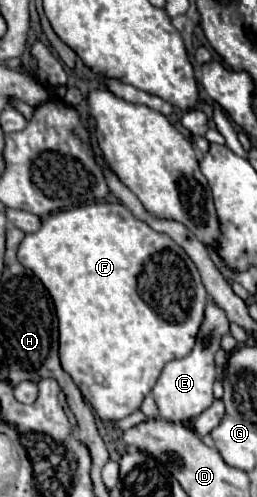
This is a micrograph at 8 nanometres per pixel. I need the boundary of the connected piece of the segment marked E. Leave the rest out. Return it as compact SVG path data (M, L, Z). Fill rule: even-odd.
M209 300L207 308L205 308L205 320L203 320L201 330L199 330L199 334L197 334L197 344L195 344L195 348L191 350L189 356L185 356L185 358L181 358L181 360L171 360L169 364L165 364L165 368L163 368L163 372L161 372L161 376L159 376L159 380L157 380L155 386L153 386L153 392L151 392L151 394L153 394L153 398L155 398L155 404L157 404L157 408L159 408L159 416L161 416L161 418L173 420L173 422L187 422L187 420L197 418L203 410L207 410L207 408L213 404L213 382L215 382L215 362L213 362L213 356L215 356L215 352L217 352L219 346L221 346L221 336L227 334L227 332L229 332L229 320L227 320L225 312L223 312L221 308L217 308L217 306L213 306L211 300Z

